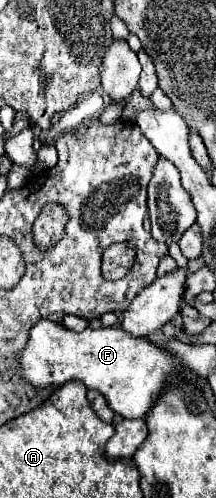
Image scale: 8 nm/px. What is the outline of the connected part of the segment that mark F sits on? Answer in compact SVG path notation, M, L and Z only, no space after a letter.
M40 320L32 326L24 350L16 356L16 374L34 388L62 386L70 380L80 380L88 390L98 390L108 406L124 418L144 418L172 374L186 376L200 386L194 374L146 338L134 338L122 332L122 328L86 328L76 334L50 320Z

